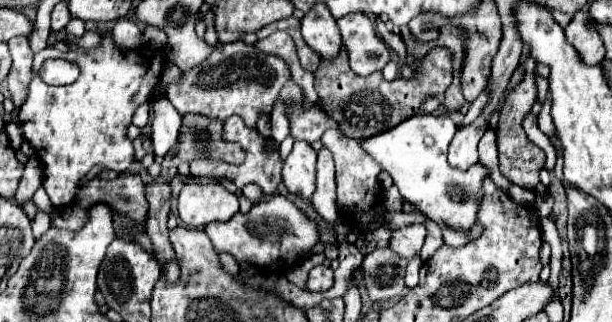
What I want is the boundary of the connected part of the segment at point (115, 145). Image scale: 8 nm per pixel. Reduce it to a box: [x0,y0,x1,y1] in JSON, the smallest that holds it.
[19,31,167,207]

